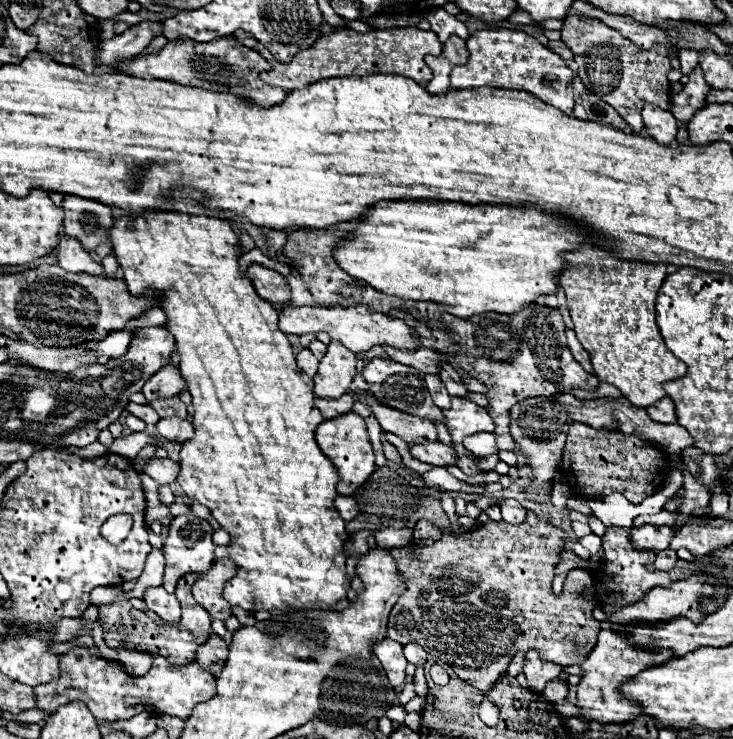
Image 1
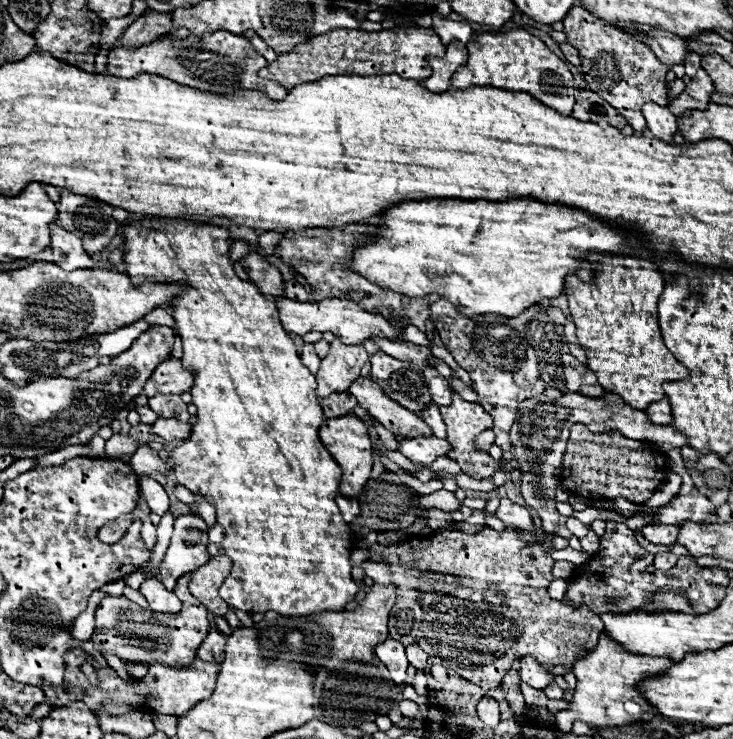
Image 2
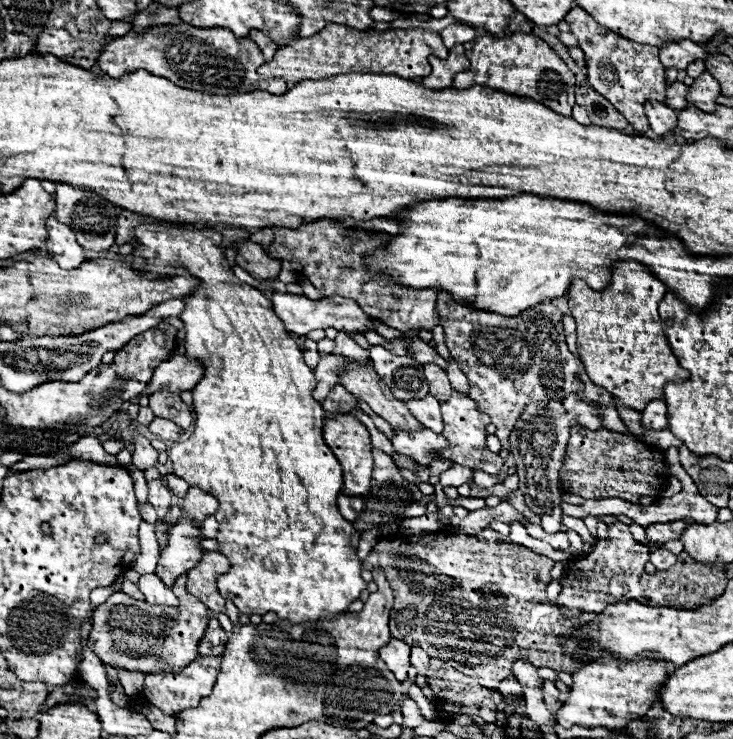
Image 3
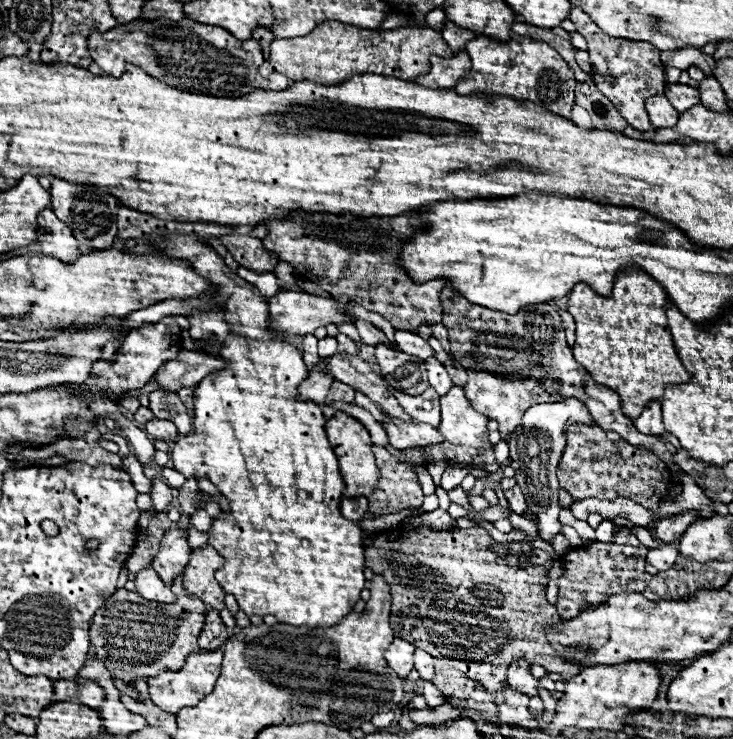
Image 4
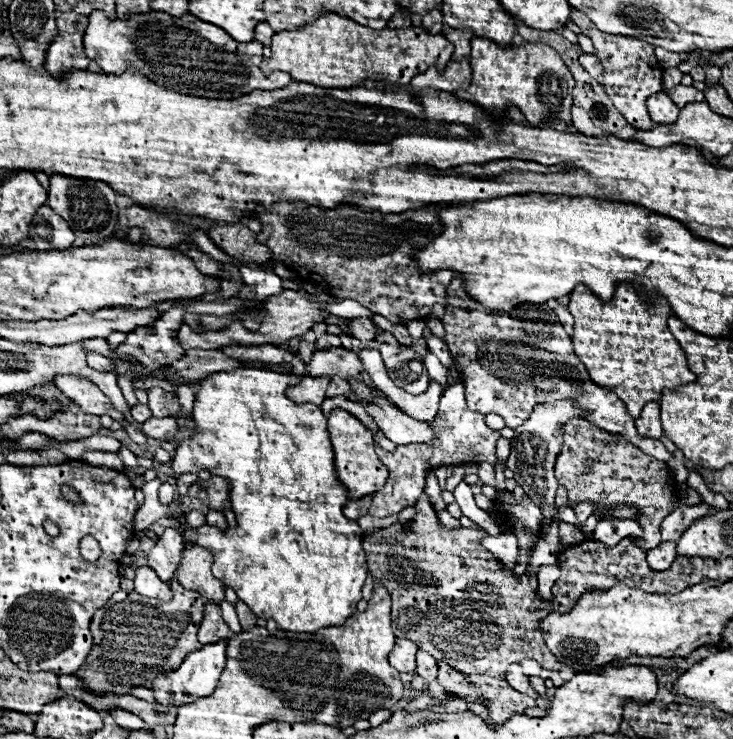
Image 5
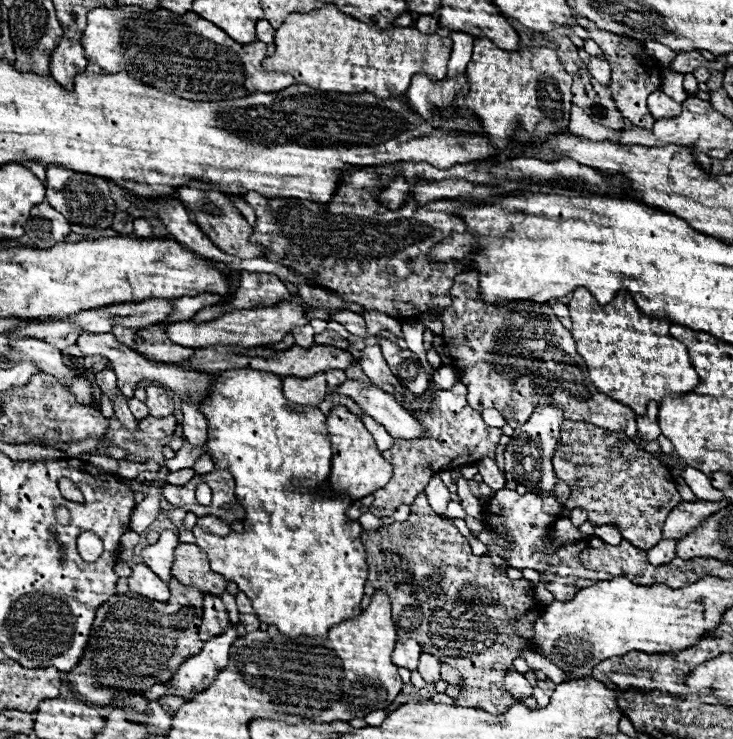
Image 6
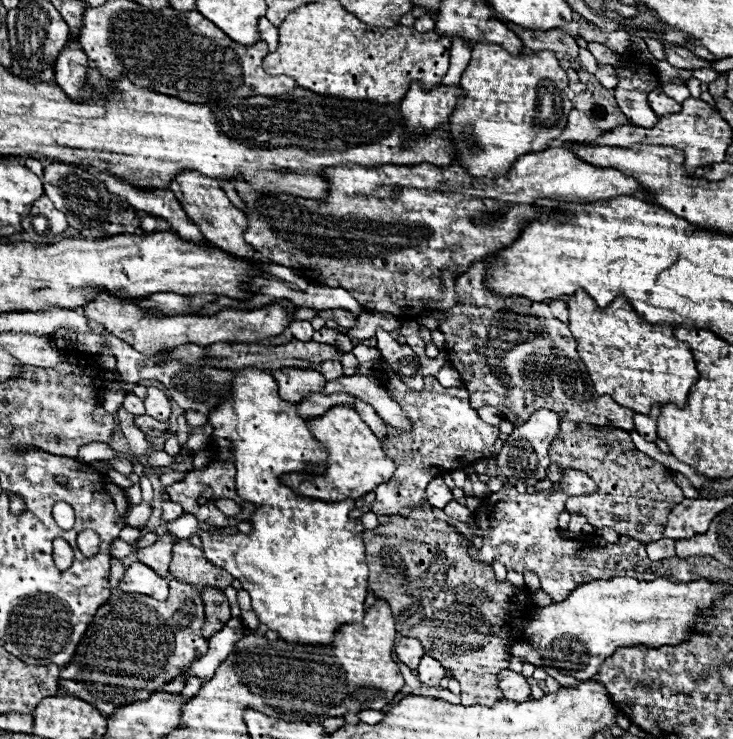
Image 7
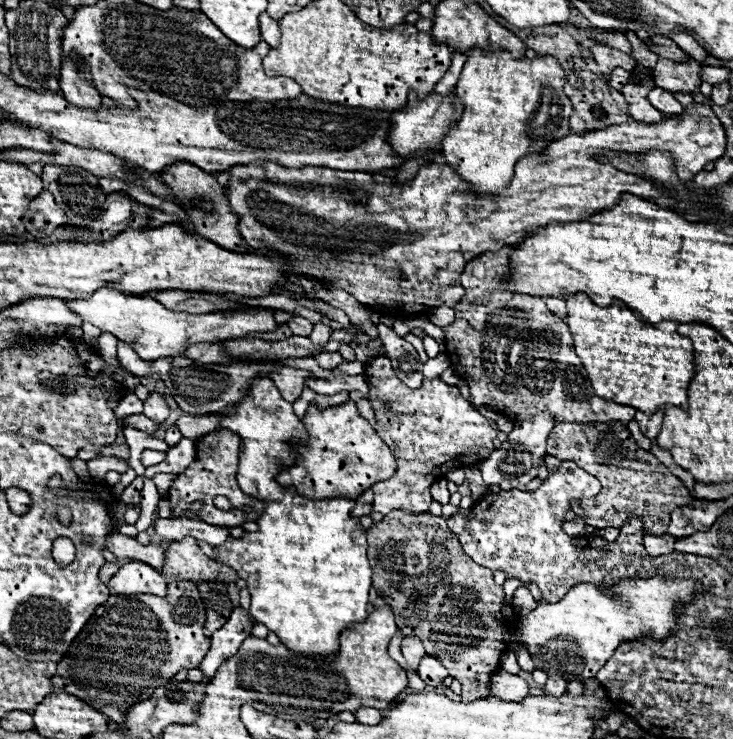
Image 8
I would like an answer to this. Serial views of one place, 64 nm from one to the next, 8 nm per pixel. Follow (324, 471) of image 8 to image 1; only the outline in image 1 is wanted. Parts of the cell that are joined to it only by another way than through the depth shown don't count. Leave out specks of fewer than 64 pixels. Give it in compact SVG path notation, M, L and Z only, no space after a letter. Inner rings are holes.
M348 412L348 416L338 416L336 420L324 420L316 428L316 442L320 444L322 452L330 458L330 462L338 468L340 482L338 482L336 490L342 496L352 496L360 488L360 484L364 484L368 480L368 476L376 470L374 452L372 452L372 446L368 440L366 424L354 412Z

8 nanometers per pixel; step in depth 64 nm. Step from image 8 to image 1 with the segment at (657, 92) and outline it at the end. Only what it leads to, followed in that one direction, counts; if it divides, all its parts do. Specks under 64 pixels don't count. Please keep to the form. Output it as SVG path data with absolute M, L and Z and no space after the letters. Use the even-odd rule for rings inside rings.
M646 104L642 108L642 118L648 134L660 144L672 144L678 132L678 122L672 112L658 108L656 104Z

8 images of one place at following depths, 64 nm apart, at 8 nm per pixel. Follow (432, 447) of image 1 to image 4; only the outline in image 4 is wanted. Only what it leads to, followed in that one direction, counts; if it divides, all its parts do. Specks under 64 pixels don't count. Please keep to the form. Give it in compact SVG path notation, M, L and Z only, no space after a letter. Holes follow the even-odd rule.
M384 414L384 416L386 416L386 422L382 426L384 426L384 430L390 438L390 444L396 450L424 448L424 446L430 446L430 444L440 444L444 440L442 434L436 428L432 428L430 424L404 422L404 420L392 418L388 414Z

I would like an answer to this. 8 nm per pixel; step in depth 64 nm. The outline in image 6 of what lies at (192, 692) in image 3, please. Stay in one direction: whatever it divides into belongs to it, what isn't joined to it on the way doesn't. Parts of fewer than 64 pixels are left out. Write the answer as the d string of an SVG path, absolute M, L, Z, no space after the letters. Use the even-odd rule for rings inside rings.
M230 624L224 634L208 640L200 654L188 658L168 682L168 686L176 688L174 696L184 696L190 700L192 696L188 694L192 690L196 692L206 690L214 682L218 670L222 670L228 664L230 646L236 638L238 638L238 628Z

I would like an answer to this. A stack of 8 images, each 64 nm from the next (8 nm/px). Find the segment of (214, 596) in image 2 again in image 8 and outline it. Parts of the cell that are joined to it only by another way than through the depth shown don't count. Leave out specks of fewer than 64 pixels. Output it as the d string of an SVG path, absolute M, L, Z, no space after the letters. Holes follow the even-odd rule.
M186 536L182 540L176 540L168 546L162 574L168 580L192 580L192 582L204 582L204 580L220 580L228 574L228 566L220 564L212 558L208 558L196 538Z

